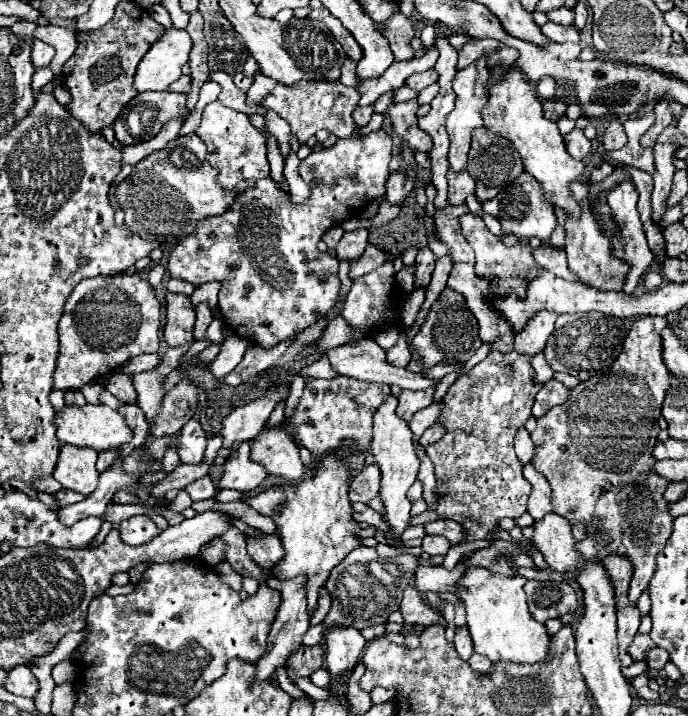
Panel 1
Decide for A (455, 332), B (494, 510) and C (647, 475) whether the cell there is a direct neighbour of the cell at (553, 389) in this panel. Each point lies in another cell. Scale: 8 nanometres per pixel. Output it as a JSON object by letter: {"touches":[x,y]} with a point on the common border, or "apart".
{"A":"apart","B":{"touches":[534,400]},"C":{"touches":[556,405]}}

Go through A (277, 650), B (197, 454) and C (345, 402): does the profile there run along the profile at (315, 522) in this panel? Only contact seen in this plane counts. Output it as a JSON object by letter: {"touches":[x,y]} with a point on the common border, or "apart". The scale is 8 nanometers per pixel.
{"A":{"touches":[303,588]},"B":"apart","C":{"touches":[329,455]}}

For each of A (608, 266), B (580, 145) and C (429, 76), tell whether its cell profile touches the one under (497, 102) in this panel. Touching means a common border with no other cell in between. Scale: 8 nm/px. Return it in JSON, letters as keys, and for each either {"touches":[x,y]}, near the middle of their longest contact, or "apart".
{"A":{"touches":[577,199]},"B":{"touches":[569,152]},"C":"apart"}

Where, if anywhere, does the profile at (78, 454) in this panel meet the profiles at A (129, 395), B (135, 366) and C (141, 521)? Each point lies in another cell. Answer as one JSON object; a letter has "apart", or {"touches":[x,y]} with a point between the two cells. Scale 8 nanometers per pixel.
{"A":"apart","B":"apart","C":"apart"}

